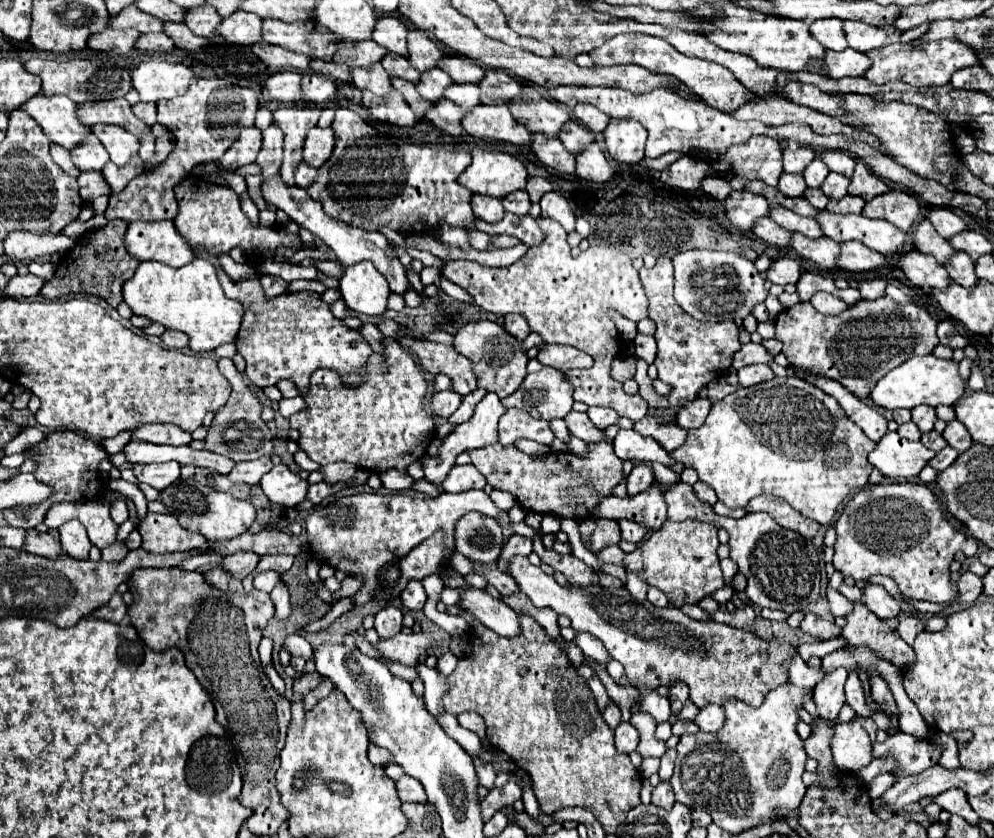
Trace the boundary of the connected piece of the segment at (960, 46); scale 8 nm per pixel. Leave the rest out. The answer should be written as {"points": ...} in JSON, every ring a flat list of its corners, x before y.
{"points":[[909,42,909,44,889,44,883,48,875,48,867,54,873,60,873,66,865,72,865,78,873,84,885,84,891,80,901,80,911,86,943,86,951,80,955,70,975,66,977,52,971,46,965,46,963,42]]}

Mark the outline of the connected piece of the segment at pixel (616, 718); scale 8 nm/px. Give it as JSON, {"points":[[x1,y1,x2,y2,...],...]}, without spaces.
{"points":[[609,702,609,706,603,710,603,718,605,718,605,722,609,724,611,730,621,722,621,710,617,708,615,702]]}

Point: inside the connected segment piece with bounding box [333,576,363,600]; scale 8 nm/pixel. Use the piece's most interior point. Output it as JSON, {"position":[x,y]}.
{"position":[352,584]}

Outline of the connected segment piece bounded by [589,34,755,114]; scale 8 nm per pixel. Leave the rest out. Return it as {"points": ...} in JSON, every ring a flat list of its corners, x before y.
{"points":[[619,34,615,38,611,38,609,42,605,42,601,48,593,50,589,56,595,60,597,66,637,64,637,66,647,68,653,74,671,74,677,80,681,80,687,88,691,88,705,104,717,108,717,110,723,110,725,114,731,114,731,112,739,110,745,102,755,100,755,96,749,94,745,90,745,86,741,86,741,82,737,82,737,78,733,78,733,74,729,74,729,70,725,70,723,66,717,66,715,62,709,62,709,60,685,56,685,54,677,52,673,46,669,46,669,42,665,42,663,38,645,36,645,34]]}

